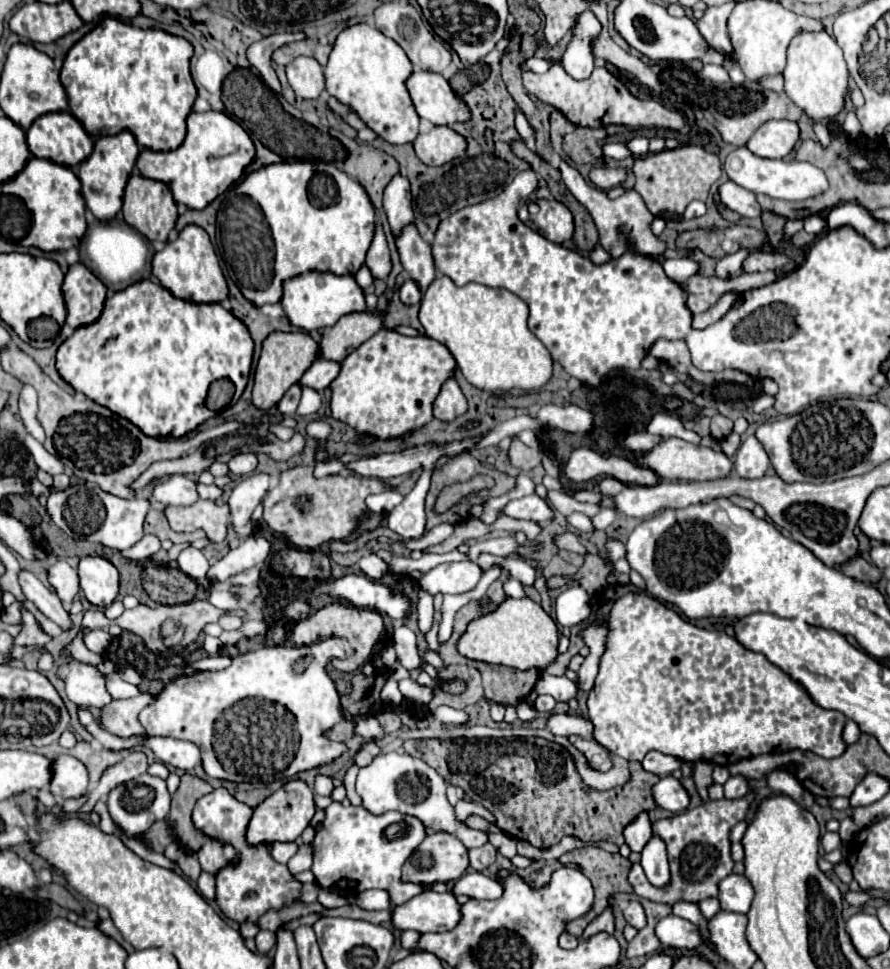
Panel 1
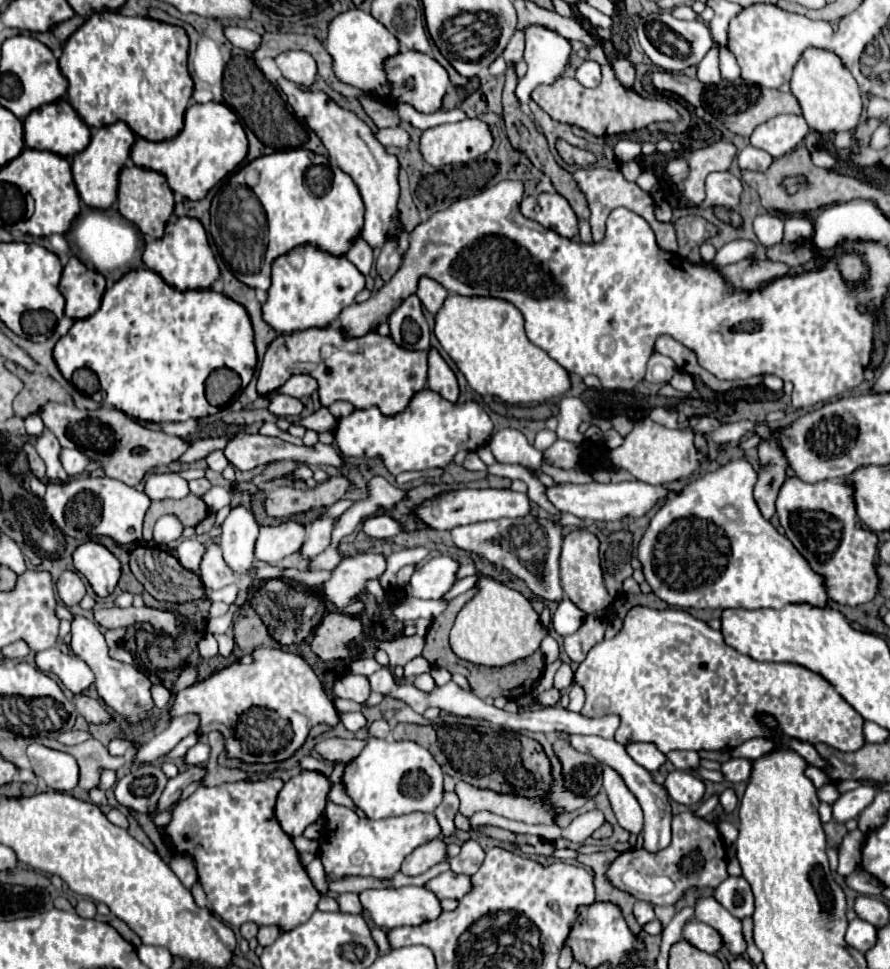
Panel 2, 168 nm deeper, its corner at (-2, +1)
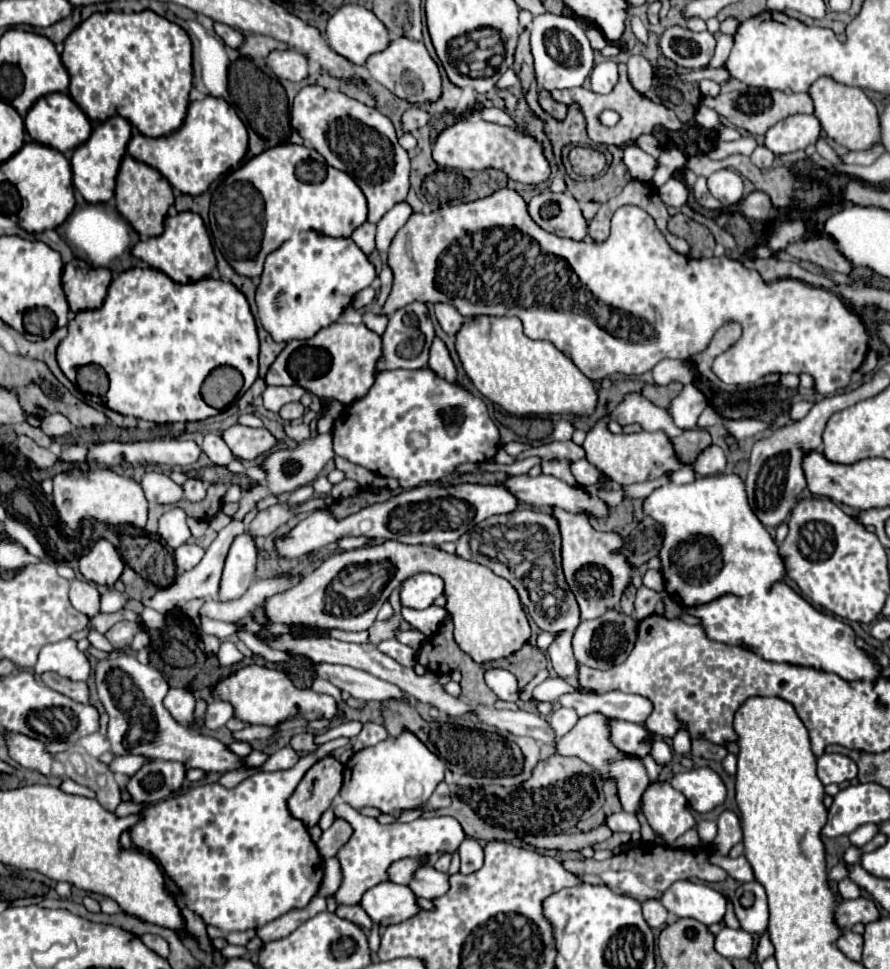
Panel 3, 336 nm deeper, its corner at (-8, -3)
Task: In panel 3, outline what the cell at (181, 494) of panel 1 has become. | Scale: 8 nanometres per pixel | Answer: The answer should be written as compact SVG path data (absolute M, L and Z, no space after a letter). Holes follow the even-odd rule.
M149 471L141 479L141 487L145 491L147 501L151 503L177 503L185 497L181 485L177 485L169 475Z

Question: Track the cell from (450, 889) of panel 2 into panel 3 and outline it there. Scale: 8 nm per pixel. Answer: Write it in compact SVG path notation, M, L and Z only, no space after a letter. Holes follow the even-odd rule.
M427 865L427 867L421 867L421 869L415 871L409 887L413 889L413 893L417 897L423 897L423 899L439 899L449 889L449 875L437 871L431 865Z

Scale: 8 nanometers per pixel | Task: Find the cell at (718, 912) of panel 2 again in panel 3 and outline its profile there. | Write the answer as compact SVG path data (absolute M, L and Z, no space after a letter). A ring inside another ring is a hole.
M677 881L663 893L661 899L665 909L677 917L691 917L703 925L725 921L725 897L703 883Z

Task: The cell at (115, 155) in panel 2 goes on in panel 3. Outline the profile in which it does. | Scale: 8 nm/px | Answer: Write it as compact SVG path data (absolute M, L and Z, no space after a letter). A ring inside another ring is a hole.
M111 117L101 123L91 137L73 151L71 169L73 169L73 185L85 197L87 203L107 203L115 193L115 179L123 155L127 151L127 143L133 137L133 127L123 117Z

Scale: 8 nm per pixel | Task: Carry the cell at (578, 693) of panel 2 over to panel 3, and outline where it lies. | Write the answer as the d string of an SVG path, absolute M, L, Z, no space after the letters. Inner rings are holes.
M559 707L557 711L553 711L549 723L551 723L551 727L555 729L555 735L557 735L557 739L559 739L559 737L563 737L565 733L569 733L569 731L573 729L573 725L577 723L577 719L579 719L579 715L577 715L575 709Z

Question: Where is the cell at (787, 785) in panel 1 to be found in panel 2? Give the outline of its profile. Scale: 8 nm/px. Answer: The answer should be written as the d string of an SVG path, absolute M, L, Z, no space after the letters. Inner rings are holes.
M731 757L729 761L725 761L721 765L721 773L723 773L723 779L725 781L731 781L731 783L747 781L749 779L749 773L751 773L751 763L749 763L749 759Z

